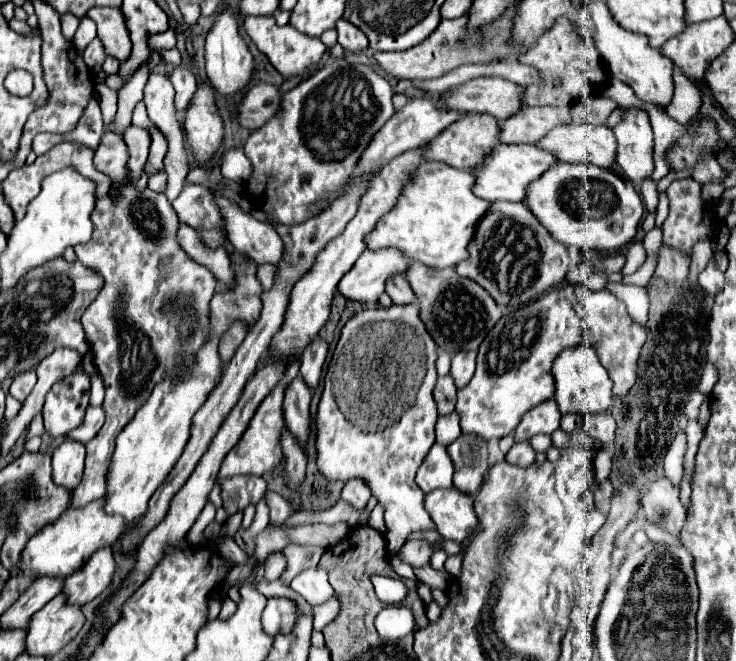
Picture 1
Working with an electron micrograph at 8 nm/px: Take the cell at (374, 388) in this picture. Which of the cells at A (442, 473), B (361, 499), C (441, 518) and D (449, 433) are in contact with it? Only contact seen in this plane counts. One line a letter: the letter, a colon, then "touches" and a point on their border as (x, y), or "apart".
A: touches (419, 467)
B: touches (364, 481)
C: touches (428, 512)
D: touches (435, 429)

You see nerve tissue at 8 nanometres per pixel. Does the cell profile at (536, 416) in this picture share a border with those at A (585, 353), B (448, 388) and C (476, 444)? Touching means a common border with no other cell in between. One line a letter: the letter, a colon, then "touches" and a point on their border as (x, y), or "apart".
A: touches (558, 406)
B: apart
C: apart

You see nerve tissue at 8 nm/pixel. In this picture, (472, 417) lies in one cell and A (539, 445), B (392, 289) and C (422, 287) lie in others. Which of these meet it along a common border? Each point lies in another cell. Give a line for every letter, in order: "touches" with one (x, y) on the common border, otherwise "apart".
A: apart
B: apart
C: touches (490, 330)

